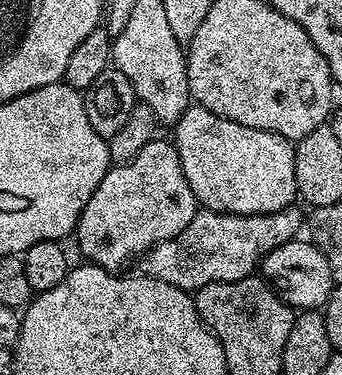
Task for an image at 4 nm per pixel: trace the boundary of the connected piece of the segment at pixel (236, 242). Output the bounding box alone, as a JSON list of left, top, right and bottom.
[136,206,303,293]

